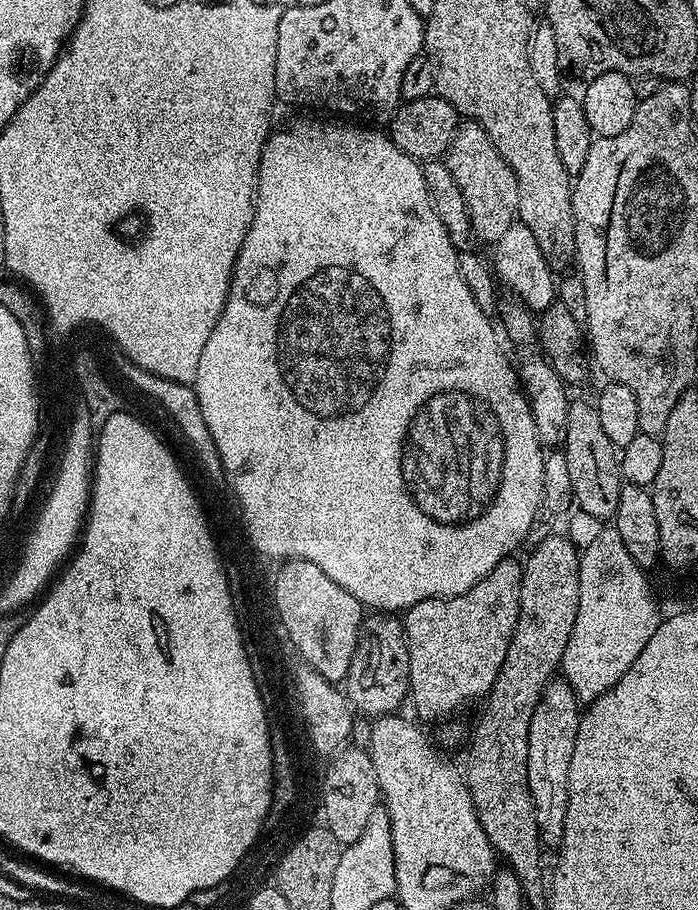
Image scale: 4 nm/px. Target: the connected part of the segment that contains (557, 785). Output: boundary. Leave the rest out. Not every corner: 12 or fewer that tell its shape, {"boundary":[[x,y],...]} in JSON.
{"boundary":[[545,686],[530,718],[526,778],[540,842],[559,849],[581,701]]}

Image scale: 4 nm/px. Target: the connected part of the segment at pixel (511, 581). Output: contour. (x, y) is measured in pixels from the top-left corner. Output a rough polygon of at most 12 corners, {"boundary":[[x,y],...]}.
{"boundary":[[521,561],[403,613],[410,704],[487,697],[518,622]]}

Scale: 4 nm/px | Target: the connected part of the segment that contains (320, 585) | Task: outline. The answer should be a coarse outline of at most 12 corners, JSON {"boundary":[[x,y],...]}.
{"boundary":[[314,562],[281,563],[276,608],[311,671],[348,679],[364,605]]}

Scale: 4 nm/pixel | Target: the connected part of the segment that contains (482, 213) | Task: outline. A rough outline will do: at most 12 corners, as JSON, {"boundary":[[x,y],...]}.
{"boundary":[[481,124],[457,127],[446,163],[473,233],[518,220],[518,178]]}

